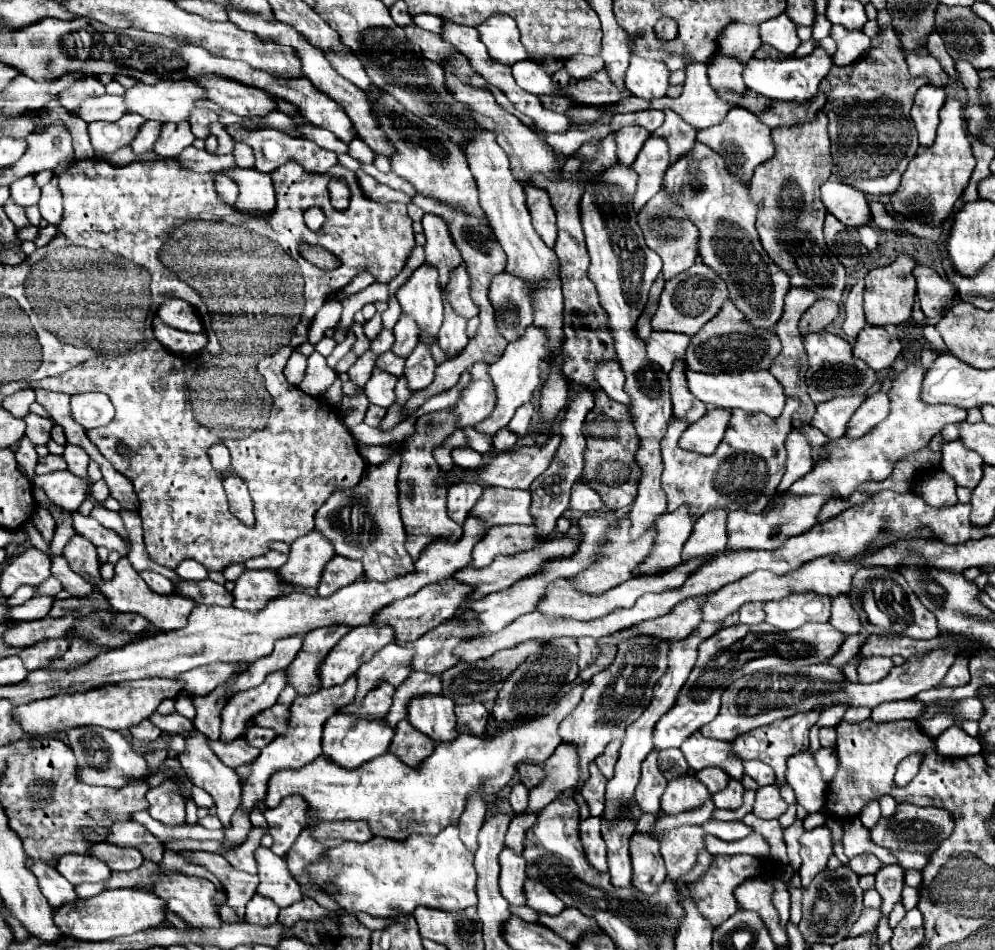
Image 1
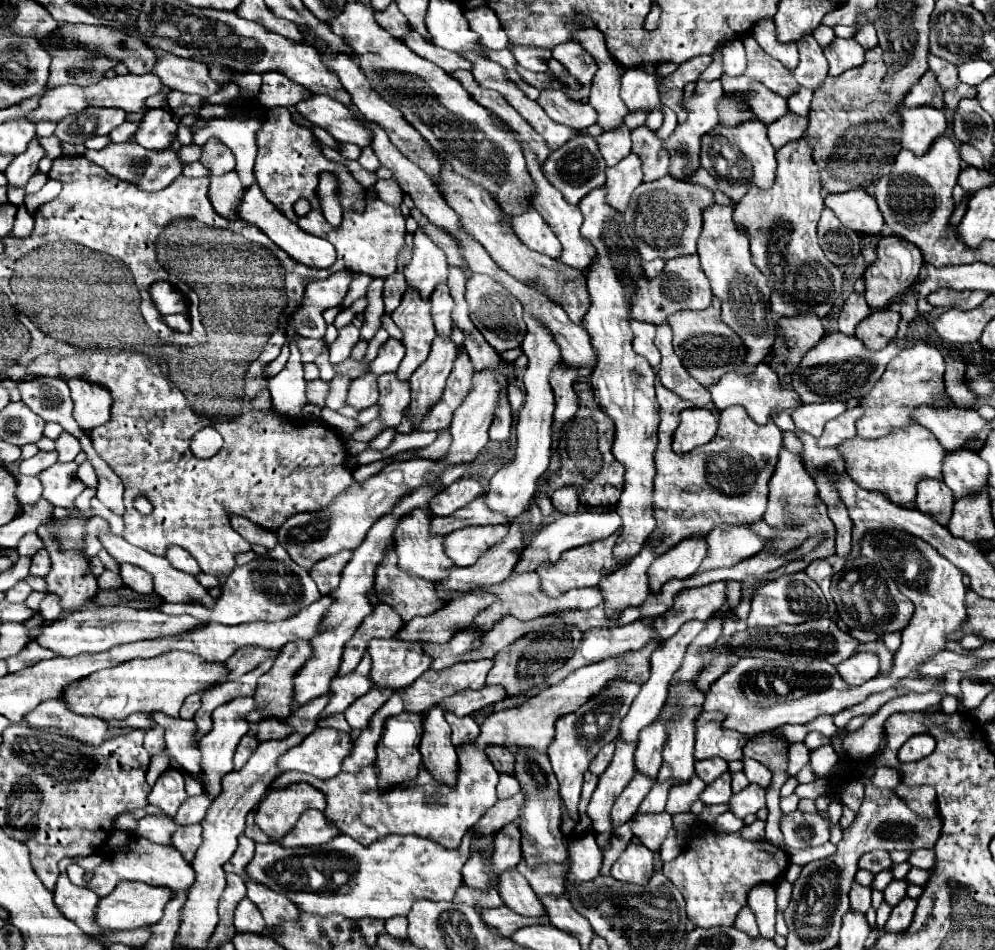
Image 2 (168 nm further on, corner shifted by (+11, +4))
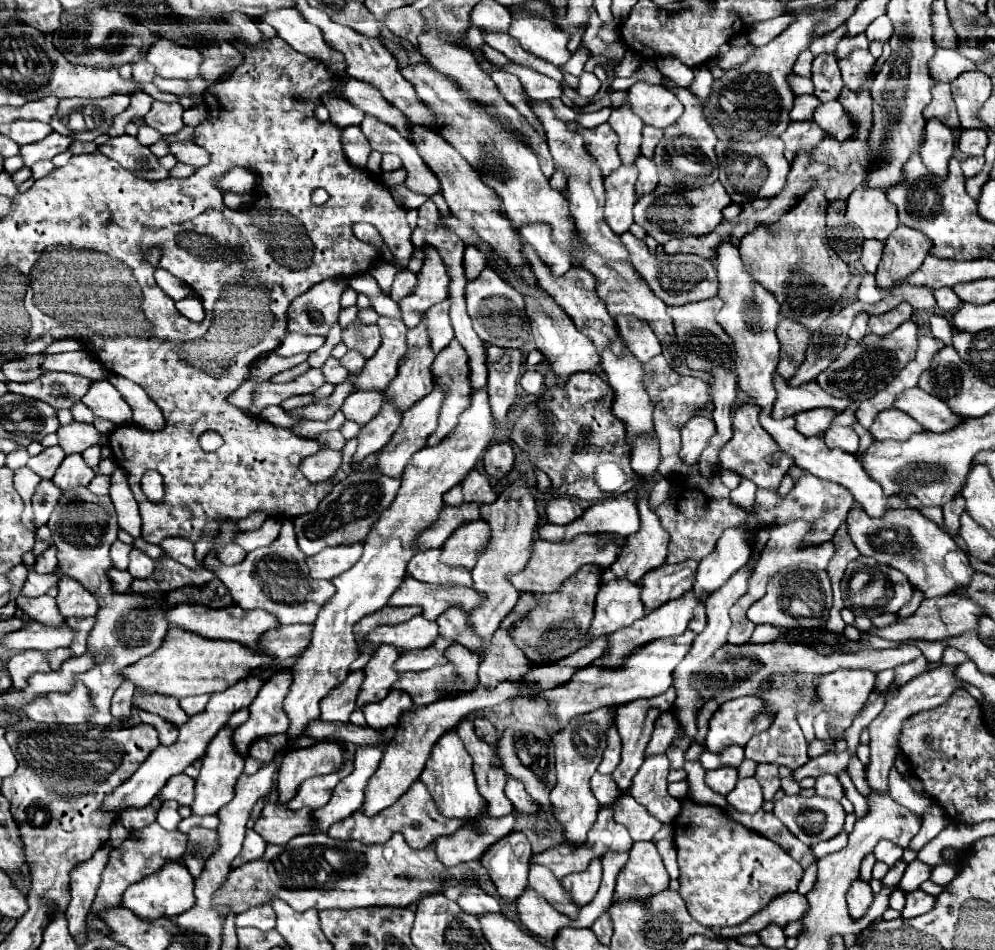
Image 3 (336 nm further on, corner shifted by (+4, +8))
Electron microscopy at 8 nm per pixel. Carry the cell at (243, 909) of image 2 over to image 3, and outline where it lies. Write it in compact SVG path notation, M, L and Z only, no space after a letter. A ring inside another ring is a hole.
M270 905L250 907L248 911L236 915L236 927L256 927L260 931L270 931L276 927L276 915Z

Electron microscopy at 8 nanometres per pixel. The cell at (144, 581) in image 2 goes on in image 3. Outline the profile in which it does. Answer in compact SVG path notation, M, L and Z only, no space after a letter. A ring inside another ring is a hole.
M132 549L128 573L130 573L132 577L136 577L136 579L148 579L148 577L154 573L154 561L148 559L142 551Z

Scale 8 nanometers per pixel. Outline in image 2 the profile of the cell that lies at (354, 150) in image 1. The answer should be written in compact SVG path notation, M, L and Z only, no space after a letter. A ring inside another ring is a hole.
M365 147L365 149L361 151L359 163L361 163L363 169L367 169L367 171L371 171L371 173L375 173L375 171L381 167L381 163L379 163L379 159L377 159L377 155L375 155L375 151L373 151L371 147Z

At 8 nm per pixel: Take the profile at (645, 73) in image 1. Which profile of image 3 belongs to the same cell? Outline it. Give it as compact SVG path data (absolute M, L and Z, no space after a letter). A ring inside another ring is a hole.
M638 81L628 89L628 99L632 111L652 127L666 129L672 125L684 111L682 103L666 91L662 85L650 85L646 81Z

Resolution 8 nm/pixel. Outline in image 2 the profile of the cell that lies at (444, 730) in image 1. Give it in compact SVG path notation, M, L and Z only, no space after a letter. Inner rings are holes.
M433 707L425 713L419 751L423 755L423 767L433 775L435 781L447 787L457 783L457 751L451 745L451 727L443 717L443 709Z

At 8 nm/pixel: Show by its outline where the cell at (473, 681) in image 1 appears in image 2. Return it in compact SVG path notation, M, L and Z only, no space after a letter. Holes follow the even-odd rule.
M481 659L455 663L453 667L445 667L441 671L425 671L425 675L421 675L415 683L403 689L405 711L421 713L457 691L481 689L491 667L491 659Z

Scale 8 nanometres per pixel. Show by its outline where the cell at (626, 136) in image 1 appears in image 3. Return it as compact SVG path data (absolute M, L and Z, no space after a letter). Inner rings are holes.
M568 123L568 125L582 133L584 145L596 157L604 177L610 175L612 171L616 171L622 165L622 159L620 159L618 149L616 149L616 133L608 123L602 123L602 125L594 127L594 129L582 129L582 127L574 125L574 123Z

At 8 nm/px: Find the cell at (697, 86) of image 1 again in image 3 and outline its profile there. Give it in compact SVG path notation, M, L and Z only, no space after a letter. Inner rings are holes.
M798 95L794 97L790 119L812 119L812 113L818 105L820 101L814 95Z

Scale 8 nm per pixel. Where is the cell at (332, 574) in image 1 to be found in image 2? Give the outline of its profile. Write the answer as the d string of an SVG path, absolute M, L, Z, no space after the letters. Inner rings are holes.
M339 551L337 555L331 555L331 557L325 557L321 561L317 561L311 569L309 569L309 575L313 577L313 581L317 583L319 591L323 595L331 593L337 585L339 585L339 575L341 575L341 569L349 563L351 559L351 551Z

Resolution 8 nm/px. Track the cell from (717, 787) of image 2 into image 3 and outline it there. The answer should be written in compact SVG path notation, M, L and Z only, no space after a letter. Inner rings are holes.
M722 767L706 773L706 783L710 785L712 791L720 795L728 795L736 787L736 781L738 781L738 773L732 767Z

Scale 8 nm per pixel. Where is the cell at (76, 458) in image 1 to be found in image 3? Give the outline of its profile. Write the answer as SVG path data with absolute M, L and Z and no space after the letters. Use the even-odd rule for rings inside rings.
M72 421L66 427L60 427L56 433L58 433L58 439L60 439L60 447L68 455L70 453L82 453L90 445L100 443L100 437L102 437L92 425L78 423L78 421Z

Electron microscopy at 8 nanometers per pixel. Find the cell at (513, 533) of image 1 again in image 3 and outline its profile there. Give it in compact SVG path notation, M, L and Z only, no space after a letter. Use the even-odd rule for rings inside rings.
M476 521L458 527L452 533L452 537L448 537L448 541L444 543L440 559L448 565L460 565L472 569L480 553L486 549L488 539L490 539L490 527L486 521Z

